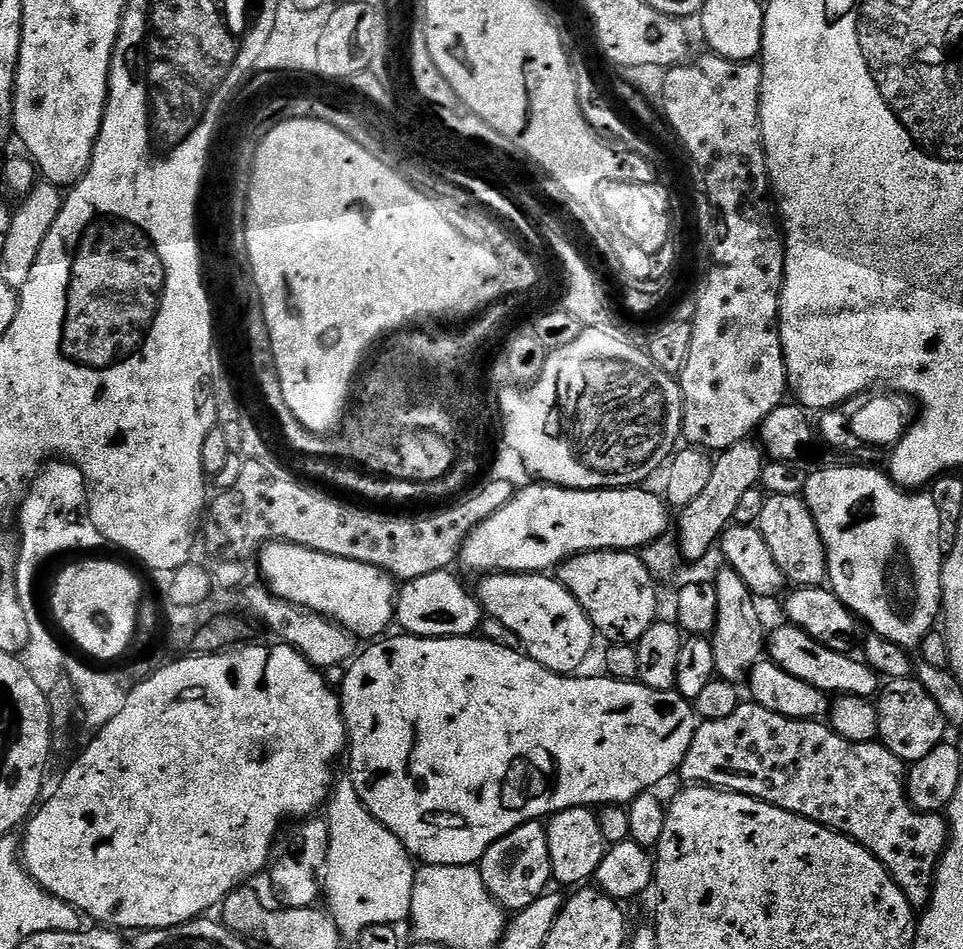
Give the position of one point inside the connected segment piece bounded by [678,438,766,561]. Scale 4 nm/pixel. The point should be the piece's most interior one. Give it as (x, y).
(738, 469)

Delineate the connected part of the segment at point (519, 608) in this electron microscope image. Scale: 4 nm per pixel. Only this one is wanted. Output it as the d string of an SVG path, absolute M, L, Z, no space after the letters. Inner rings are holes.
M494 572L483 577L478 591L480 605L491 619L502 622L506 630L513 632L520 640L520 648L534 662L546 666L551 672L576 674L588 660L592 652L592 643L598 640L598 633L593 628L586 610L570 594L570 590L559 579L548 574L533 574L530 572Z

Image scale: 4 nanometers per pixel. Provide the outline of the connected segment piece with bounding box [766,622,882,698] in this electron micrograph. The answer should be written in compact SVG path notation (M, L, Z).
M781 623L781 628L771 629L766 640L766 656L773 664L777 664L786 674L794 674L794 678L802 678L802 682L810 682L820 692L842 696L875 697L882 687L881 677L875 670L865 664L863 659L852 657L848 652L839 652L827 648L822 642L810 638L806 630L795 628L793 624Z

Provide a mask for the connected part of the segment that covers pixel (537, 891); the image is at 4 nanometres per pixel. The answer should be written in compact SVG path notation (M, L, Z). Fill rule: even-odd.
M531 820L510 830L510 834L498 838L498 842L488 847L478 867L482 882L486 882L486 890L501 908L513 913L522 911L547 893L553 883L547 827L539 820Z

